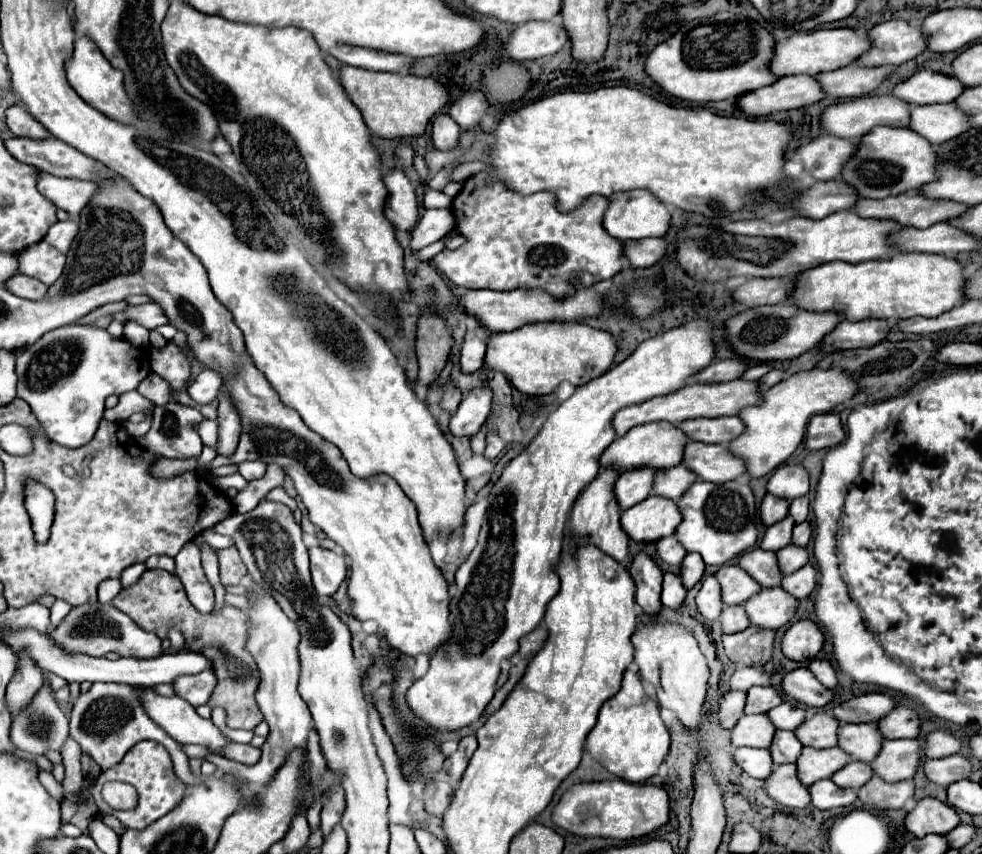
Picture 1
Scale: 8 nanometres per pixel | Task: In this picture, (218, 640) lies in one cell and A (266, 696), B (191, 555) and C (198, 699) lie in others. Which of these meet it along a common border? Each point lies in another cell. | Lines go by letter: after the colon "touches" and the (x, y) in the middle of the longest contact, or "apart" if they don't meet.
A: touches (255, 663)
B: touches (188, 598)
C: touches (215, 684)

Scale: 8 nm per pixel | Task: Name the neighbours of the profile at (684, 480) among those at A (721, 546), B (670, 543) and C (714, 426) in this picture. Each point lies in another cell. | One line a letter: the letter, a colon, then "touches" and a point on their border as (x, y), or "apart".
A: touches (685, 490)
B: apart
C: apart

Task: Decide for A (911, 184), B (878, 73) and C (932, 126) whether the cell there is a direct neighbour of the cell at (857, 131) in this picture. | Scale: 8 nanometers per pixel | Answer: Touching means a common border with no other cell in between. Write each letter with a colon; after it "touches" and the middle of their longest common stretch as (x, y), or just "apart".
A: touches (881, 125)
B: touches (851, 98)
C: touches (909, 115)

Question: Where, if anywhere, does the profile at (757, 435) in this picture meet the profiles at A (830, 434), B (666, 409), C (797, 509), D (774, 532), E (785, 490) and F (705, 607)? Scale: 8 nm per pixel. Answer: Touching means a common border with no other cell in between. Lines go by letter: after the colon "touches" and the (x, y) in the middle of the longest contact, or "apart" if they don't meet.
A: touches (809, 420)
B: touches (751, 405)
C: apart
D: apart
E: touches (779, 465)
F: apart

